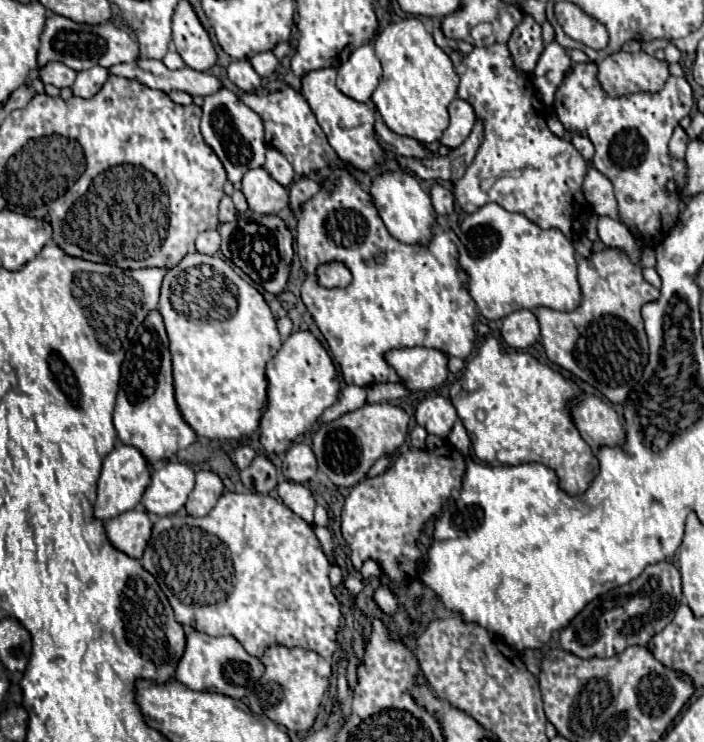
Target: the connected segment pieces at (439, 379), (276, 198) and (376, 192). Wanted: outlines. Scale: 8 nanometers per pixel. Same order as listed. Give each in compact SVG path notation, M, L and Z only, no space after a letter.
M426 347L392 349L386 361L400 375L402 385L412 391L438 387L448 377L448 355L444 355L444 351Z
M250 169L242 179L242 193L254 213L270 215L288 205L288 191L276 183L264 169Z
M402 171L382 173L372 181L370 193L374 197L374 205L380 213L386 229L390 231L390 235L394 239L398 239L400 243L408 243L408 245L428 243L432 239L436 213L430 203L430 195L420 187L416 177L412 177L410 173L402 173Z

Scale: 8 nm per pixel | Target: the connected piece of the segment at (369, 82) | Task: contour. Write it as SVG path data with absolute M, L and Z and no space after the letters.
M362 45L348 57L346 63L338 67L336 85L344 95L366 103L370 101L374 89L378 87L380 75L382 67L374 53L374 47Z

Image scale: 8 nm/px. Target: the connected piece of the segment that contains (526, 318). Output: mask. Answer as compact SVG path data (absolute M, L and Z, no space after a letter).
M514 311L502 321L502 337L514 349L526 349L540 339L540 325L532 311Z

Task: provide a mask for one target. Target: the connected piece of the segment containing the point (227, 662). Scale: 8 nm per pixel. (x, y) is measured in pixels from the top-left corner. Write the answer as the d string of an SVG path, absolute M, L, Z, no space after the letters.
M192 631L186 637L186 651L178 663L176 679L192 691L212 691L234 699L244 699L264 673L264 665L258 657L252 657L234 637L210 637L200 631Z

